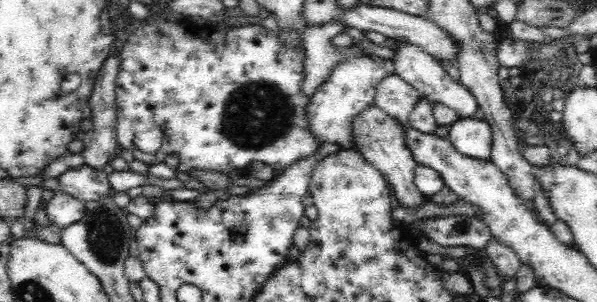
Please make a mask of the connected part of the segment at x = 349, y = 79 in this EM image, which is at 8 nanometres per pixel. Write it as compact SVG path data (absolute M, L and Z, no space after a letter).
M378 57L352 58L344 64L336 65L330 77L308 100L306 104L306 121L308 129L319 144L337 143L342 149L353 149L350 124L356 114L368 104L372 104L376 95L376 86L388 76L396 74L395 64Z

